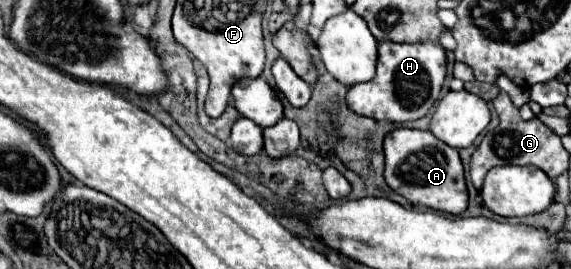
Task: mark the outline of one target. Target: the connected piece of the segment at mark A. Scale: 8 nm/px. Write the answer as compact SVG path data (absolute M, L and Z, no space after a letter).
M395 129L385 137L385 179L393 191L411 203L459 215L467 209L467 185L457 149L431 135L431 131Z

